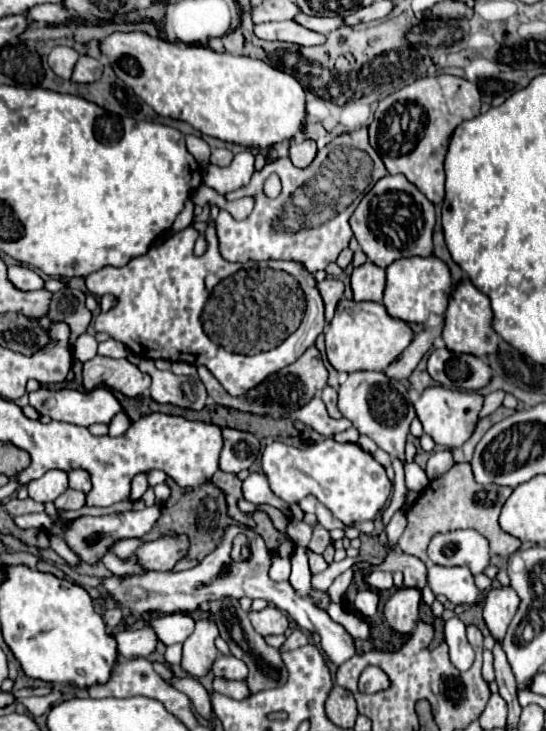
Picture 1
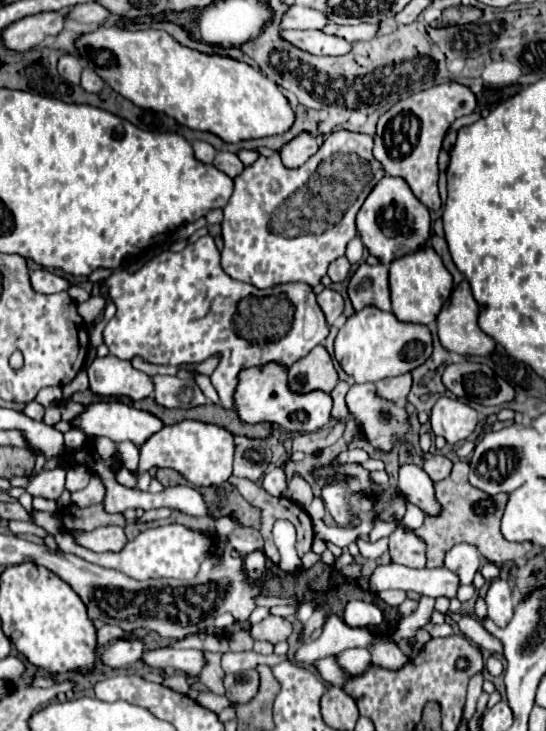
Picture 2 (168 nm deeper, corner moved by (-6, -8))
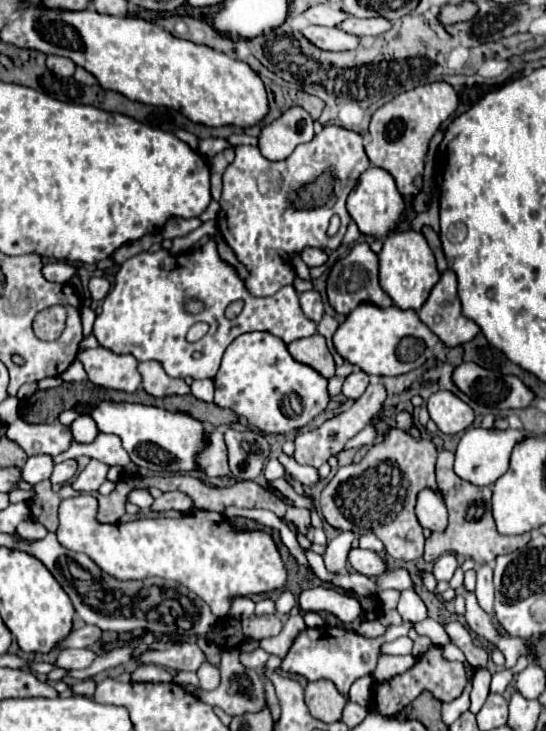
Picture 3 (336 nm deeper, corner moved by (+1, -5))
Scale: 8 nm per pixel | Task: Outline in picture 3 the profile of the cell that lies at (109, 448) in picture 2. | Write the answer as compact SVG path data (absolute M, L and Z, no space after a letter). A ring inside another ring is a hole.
M91 460L87 468L75 476L73 488L79 492L97 492L97 488L107 480L107 472L109 472L107 464L99 460Z

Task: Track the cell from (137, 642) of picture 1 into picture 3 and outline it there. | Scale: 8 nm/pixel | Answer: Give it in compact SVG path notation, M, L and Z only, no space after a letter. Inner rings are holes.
M61 650L55 666L65 668L65 670L77 670L77 668L87 668L95 660L95 652L91 650Z

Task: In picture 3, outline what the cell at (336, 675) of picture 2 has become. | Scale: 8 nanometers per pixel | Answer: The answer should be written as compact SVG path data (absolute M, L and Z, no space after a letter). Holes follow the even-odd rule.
M402 622L399 625L388 627L383 636L379 638L365 638L353 630L345 630L345 628L331 628L331 626L321 626L321 628L305 628L303 632L297 634L297 638L293 640L287 656L281 662L281 670L287 674L299 674L303 678L311 680L331 680L337 690L347 696L351 684L361 678L361 676L371 676L373 668L377 666L377 660L381 656L381 646L385 642L391 642L400 636L406 636L413 628L411 622Z

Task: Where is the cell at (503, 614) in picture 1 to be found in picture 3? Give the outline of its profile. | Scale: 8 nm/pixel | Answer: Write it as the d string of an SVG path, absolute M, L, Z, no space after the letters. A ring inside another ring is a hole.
M489 564L477 568L475 594L477 594L479 606L481 606L487 614L493 614L493 568L491 568Z

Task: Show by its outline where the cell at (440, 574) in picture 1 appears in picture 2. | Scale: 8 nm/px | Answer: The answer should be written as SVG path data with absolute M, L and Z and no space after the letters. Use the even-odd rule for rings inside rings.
M396 563L376 567L370 581L372 581L372 587L378 591L404 589L404 591L416 591L428 597L446 597L446 599L454 599L460 587L460 577L448 571L446 567L410 569Z

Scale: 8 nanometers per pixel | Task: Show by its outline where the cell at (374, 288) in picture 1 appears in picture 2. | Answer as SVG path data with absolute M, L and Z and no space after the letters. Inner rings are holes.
M362 263L350 277L348 295L356 311L372 305L382 311L390 311L390 289L388 289L388 265L366 265Z

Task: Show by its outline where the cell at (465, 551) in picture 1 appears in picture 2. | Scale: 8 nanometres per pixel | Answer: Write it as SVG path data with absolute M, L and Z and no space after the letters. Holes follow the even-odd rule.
M458 543L456 547L452 547L446 557L444 557L444 565L460 575L460 583L462 585L470 585L474 575L480 571L482 567L482 555L480 551L476 551L476 547L472 547L470 543Z

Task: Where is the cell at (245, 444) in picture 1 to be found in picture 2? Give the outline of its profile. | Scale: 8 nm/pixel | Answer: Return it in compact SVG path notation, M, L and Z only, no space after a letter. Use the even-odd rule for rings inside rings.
M234 437L234 445L236 445L234 475L250 481L260 481L272 459L268 443L264 439Z

